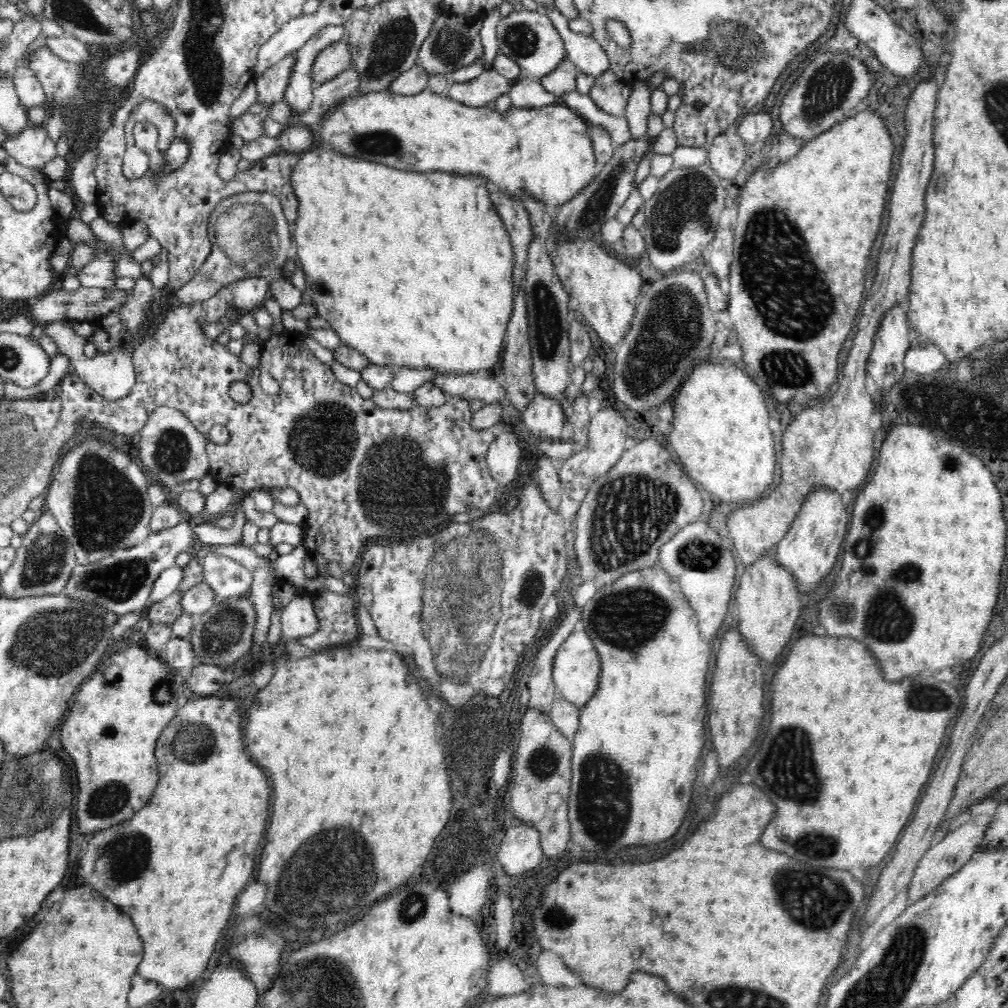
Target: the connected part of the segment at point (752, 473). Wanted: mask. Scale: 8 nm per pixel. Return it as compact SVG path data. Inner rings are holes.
M704 359L704 364L699 363L689 372L674 398L674 430L668 436L668 444L693 482L724 502L740 504L768 492L775 479L776 448L768 422L770 416L760 387L742 366L726 367Z

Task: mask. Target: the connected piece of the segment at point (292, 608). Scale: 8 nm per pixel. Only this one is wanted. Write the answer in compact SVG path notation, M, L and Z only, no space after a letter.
M301 594L280 608L281 632L285 639L310 636L318 628L318 618L314 613L310 595Z

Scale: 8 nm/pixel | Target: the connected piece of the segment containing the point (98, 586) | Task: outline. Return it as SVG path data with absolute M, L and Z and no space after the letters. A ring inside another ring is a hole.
M182 521L172 528L152 531L139 545L116 549L112 555L96 564L77 565L63 594L89 604L97 604L116 615L125 615L134 610L145 611L151 603L149 596L160 573L176 566L179 554L192 551L193 528L194 522Z

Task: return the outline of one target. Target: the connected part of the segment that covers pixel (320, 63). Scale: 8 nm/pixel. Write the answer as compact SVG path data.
M344 40L328 45L316 54L314 64L310 66L311 80L317 85L326 84L334 80L351 66L349 43Z

